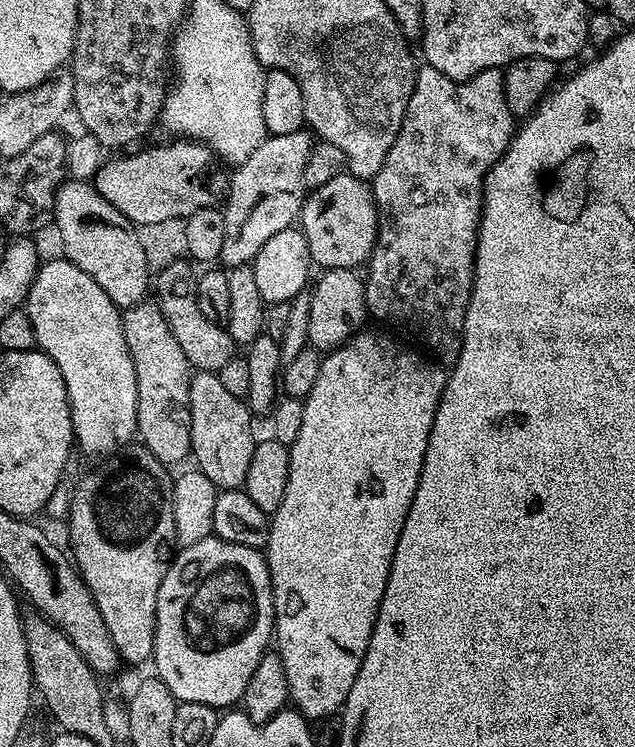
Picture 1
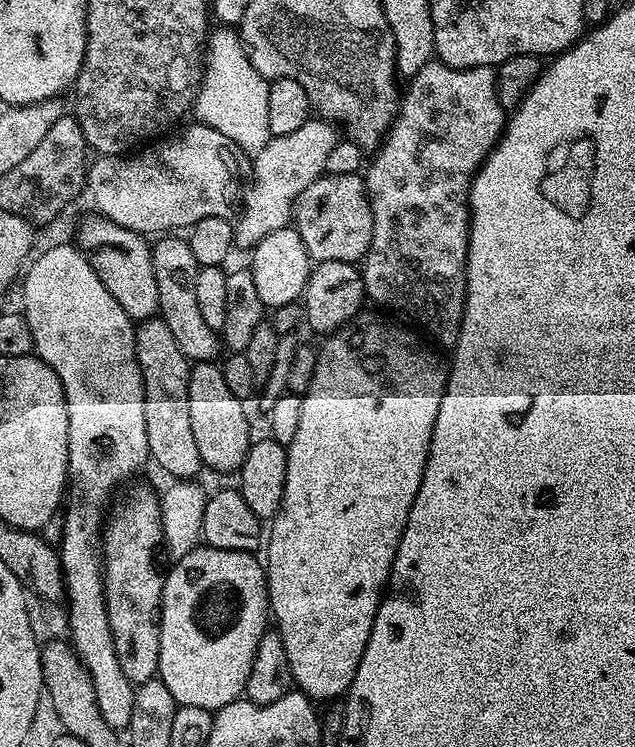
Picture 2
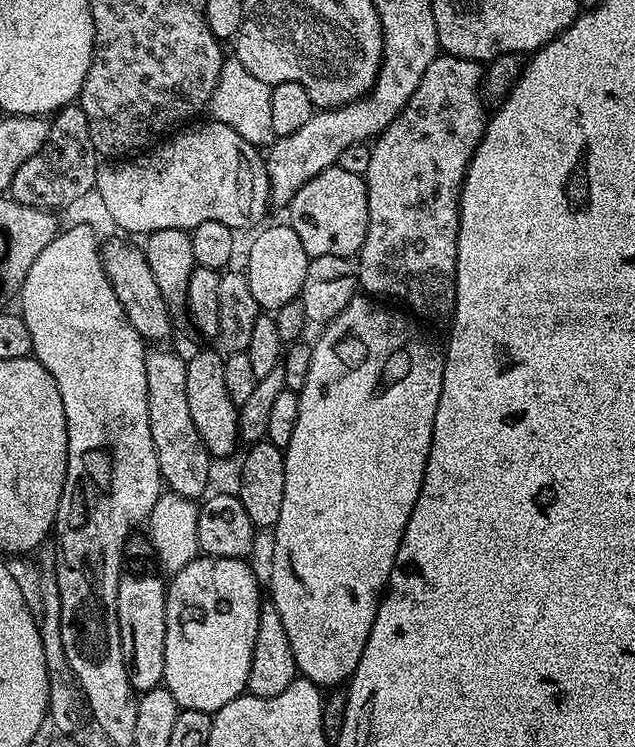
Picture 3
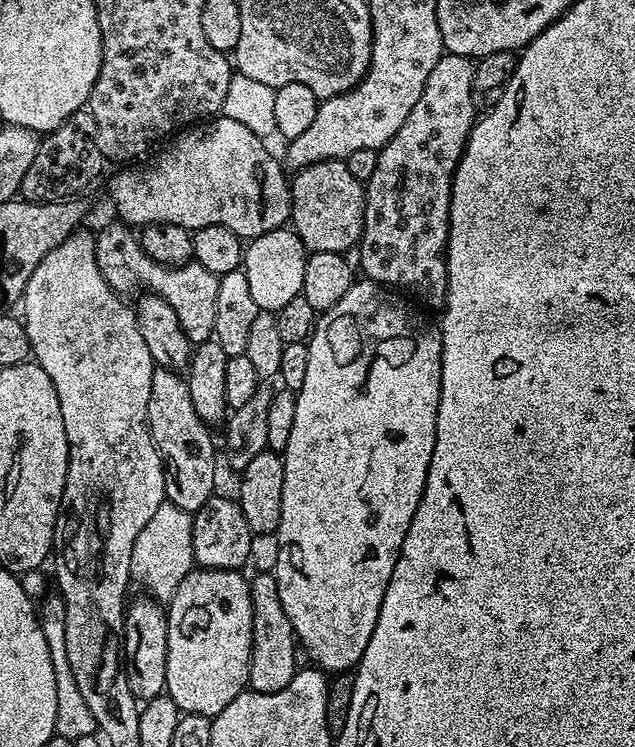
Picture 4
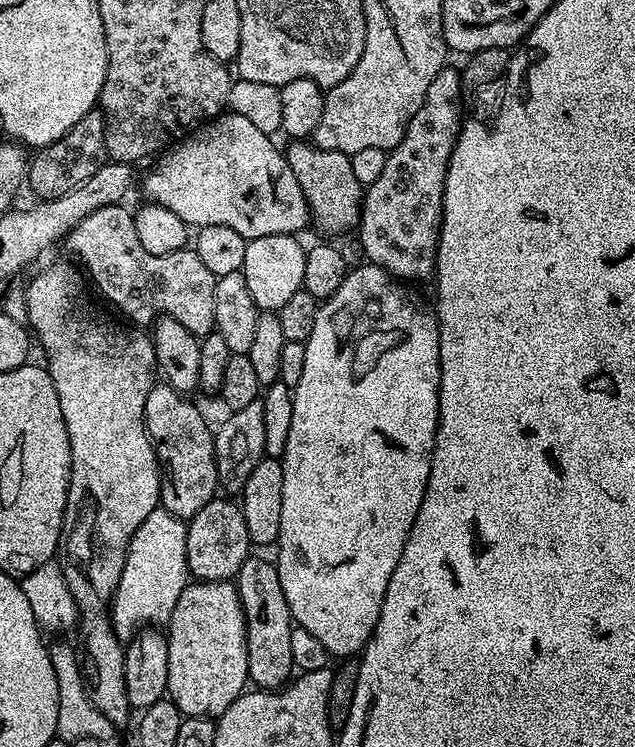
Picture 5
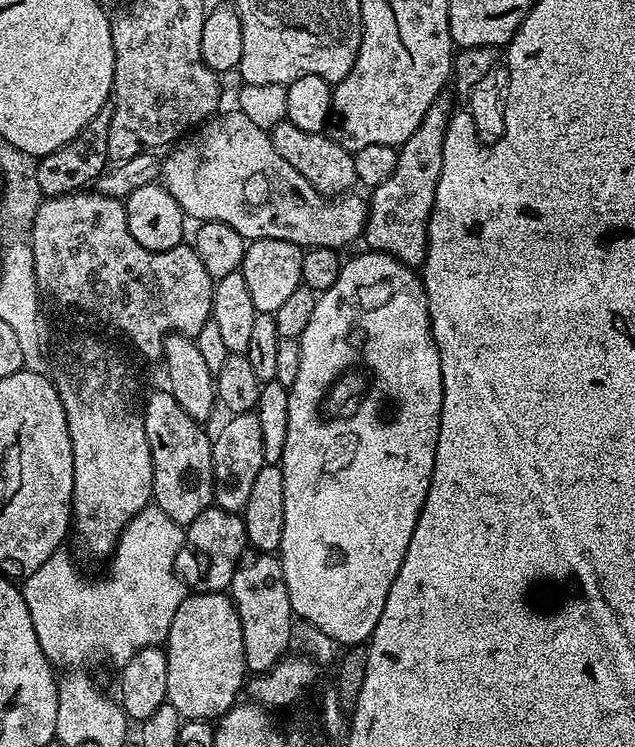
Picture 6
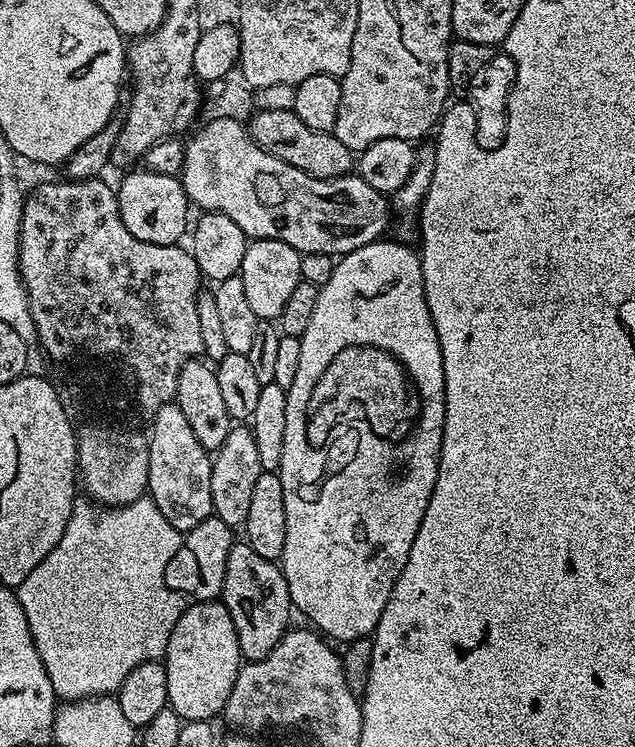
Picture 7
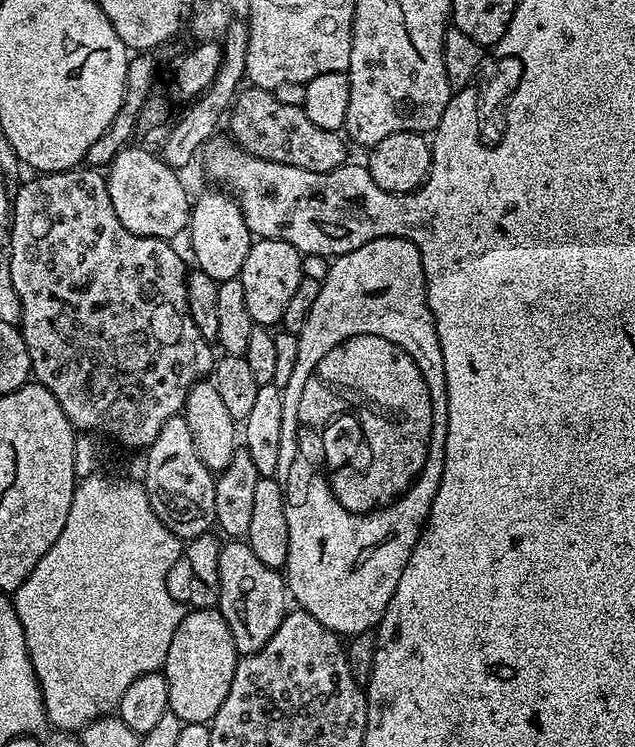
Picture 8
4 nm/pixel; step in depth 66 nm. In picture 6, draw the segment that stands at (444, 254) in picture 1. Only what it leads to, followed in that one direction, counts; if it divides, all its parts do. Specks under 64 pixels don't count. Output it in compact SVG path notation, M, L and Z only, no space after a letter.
M447 99L436 100L426 110L422 126L406 138L398 151L398 166L382 186L371 189L368 200L368 225L364 228L363 243L371 251L385 252L409 266L423 265L428 253L428 223L436 201L438 178L442 174L442 142L450 119Z

